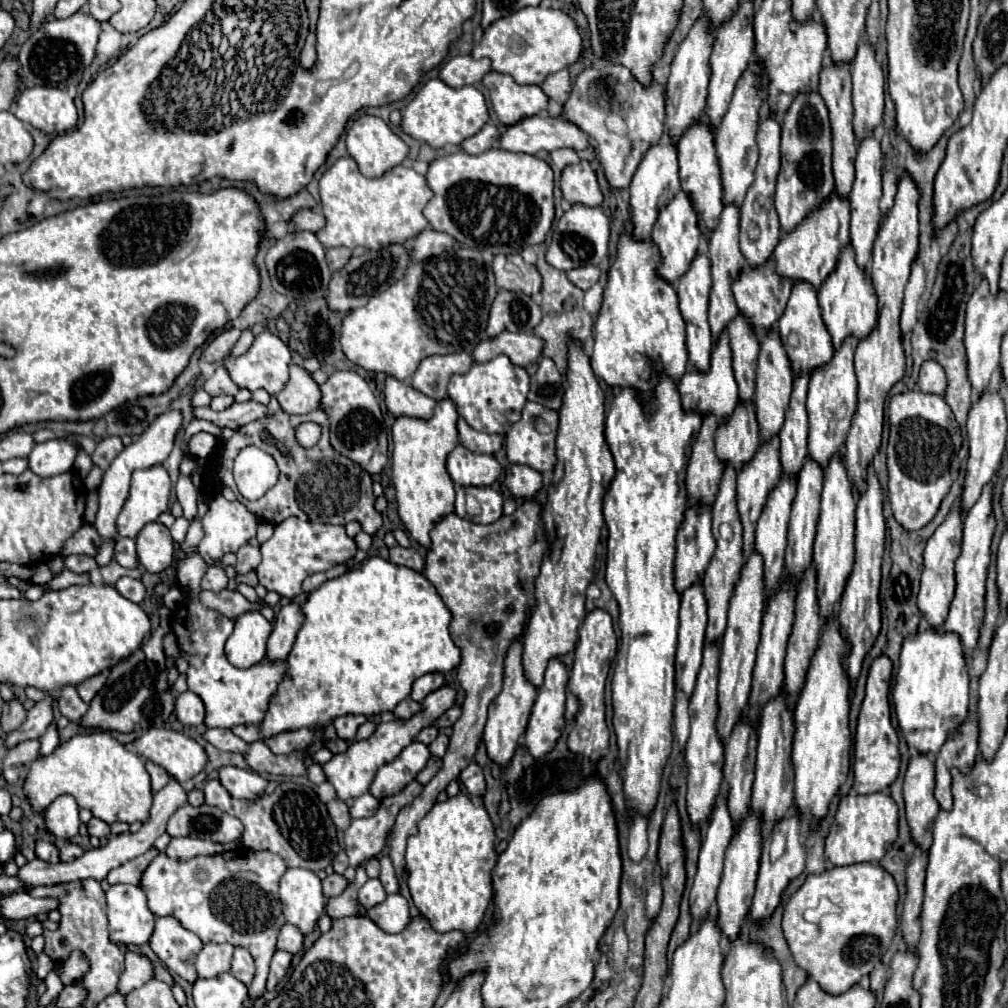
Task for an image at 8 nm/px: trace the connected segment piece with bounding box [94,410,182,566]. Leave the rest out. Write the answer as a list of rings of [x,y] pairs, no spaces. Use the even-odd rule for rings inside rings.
[[[168,410],[168,412],[160,414],[160,416],[150,424],[150,428],[146,428],[146,432],[144,432],[136,442],[132,442],[130,446],[126,446],[126,448],[114,458],[114,462],[110,464],[110,468],[104,472],[102,484],[100,484],[100,488],[98,488],[98,494],[100,494],[100,510],[98,510],[96,520],[94,520],[94,528],[96,528],[96,532],[100,534],[100,540],[102,540],[102,544],[100,544],[98,552],[96,552],[96,562],[98,562],[98,566],[106,566],[106,564],[110,564],[110,560],[112,560],[112,554],[114,554],[114,538],[116,538],[116,534],[118,534],[118,530],[116,530],[116,518],[118,518],[118,514],[120,514],[120,510],[122,510],[126,498],[128,498],[132,472],[134,472],[134,470],[140,470],[140,468],[152,468],[152,466],[156,466],[156,464],[162,464],[162,462],[168,458],[168,454],[170,454],[170,450],[172,450],[172,446],[174,446],[174,438],[176,438],[176,432],[180,430],[180,426],[182,426],[182,412],[178,412],[178,410]]]

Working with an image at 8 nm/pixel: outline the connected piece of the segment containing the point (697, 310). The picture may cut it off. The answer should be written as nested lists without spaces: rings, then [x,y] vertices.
[[[698,254],[692,260],[690,270],[678,280],[676,284],[676,294],[680,300],[680,314],[686,322],[686,346],[690,354],[690,366],[696,368],[698,372],[708,372],[710,368],[710,352],[712,352],[712,336],[710,336],[710,326],[708,326],[708,294],[712,288],[710,280],[710,260],[706,254]]]

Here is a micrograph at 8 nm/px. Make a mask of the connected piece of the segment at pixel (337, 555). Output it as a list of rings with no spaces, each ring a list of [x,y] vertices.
[[[288,518],[282,524],[276,524],[274,534],[260,546],[262,562],[256,568],[258,580],[266,590],[274,590],[280,596],[294,598],[302,594],[302,582],[306,576],[316,572],[326,572],[336,564],[348,562],[358,552],[356,542],[346,534],[344,526],[332,524],[314,524],[308,520]]]

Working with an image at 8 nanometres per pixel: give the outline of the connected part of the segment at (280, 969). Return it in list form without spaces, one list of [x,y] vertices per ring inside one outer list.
[[[278,950],[272,958],[272,964],[270,964],[270,976],[268,976],[268,990],[274,990],[274,986],[284,978],[284,974],[288,972],[290,968],[290,960],[292,960],[292,954],[288,952],[282,952]]]

